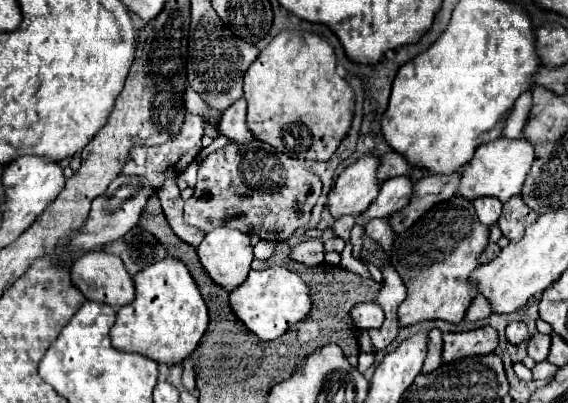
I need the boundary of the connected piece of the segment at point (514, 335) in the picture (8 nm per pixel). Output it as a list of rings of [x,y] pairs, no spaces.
[[[510,322],[508,326],[506,326],[506,340],[510,342],[510,344],[520,344],[520,342],[524,342],[524,340],[528,340],[528,330],[526,330],[526,326],[524,326],[524,322]]]

